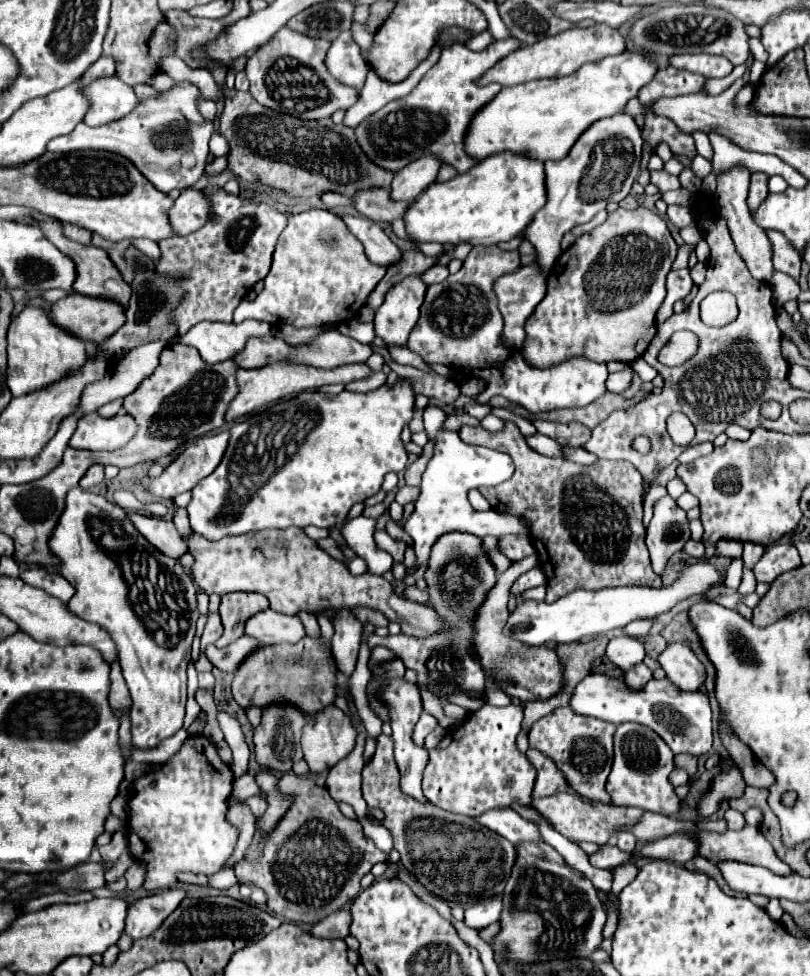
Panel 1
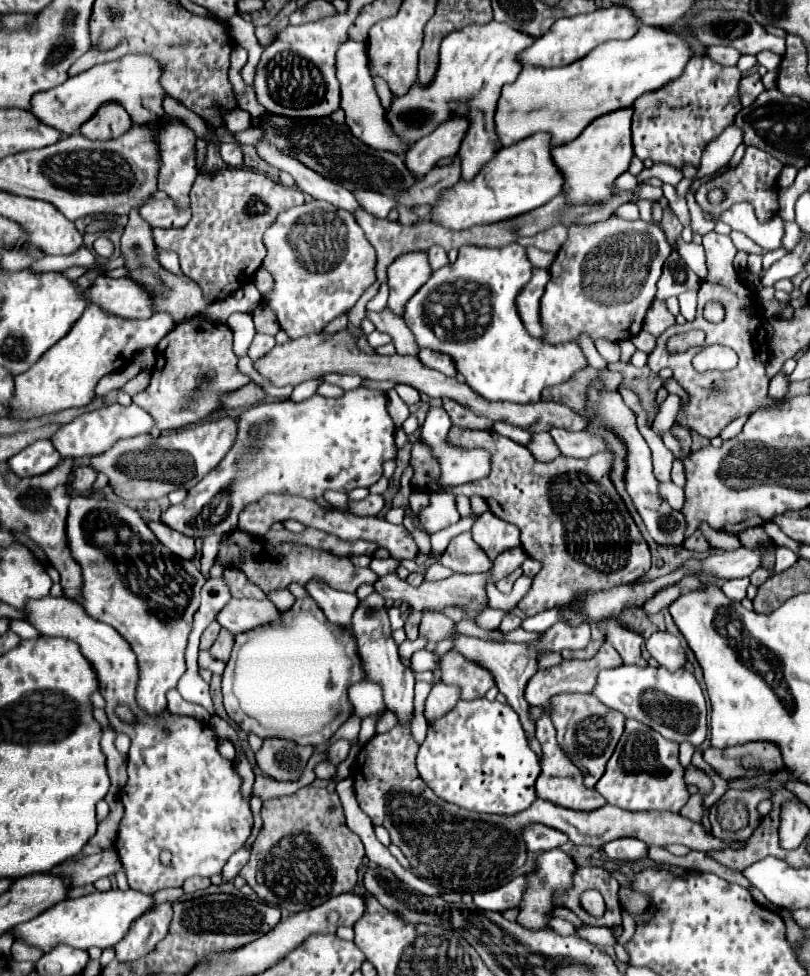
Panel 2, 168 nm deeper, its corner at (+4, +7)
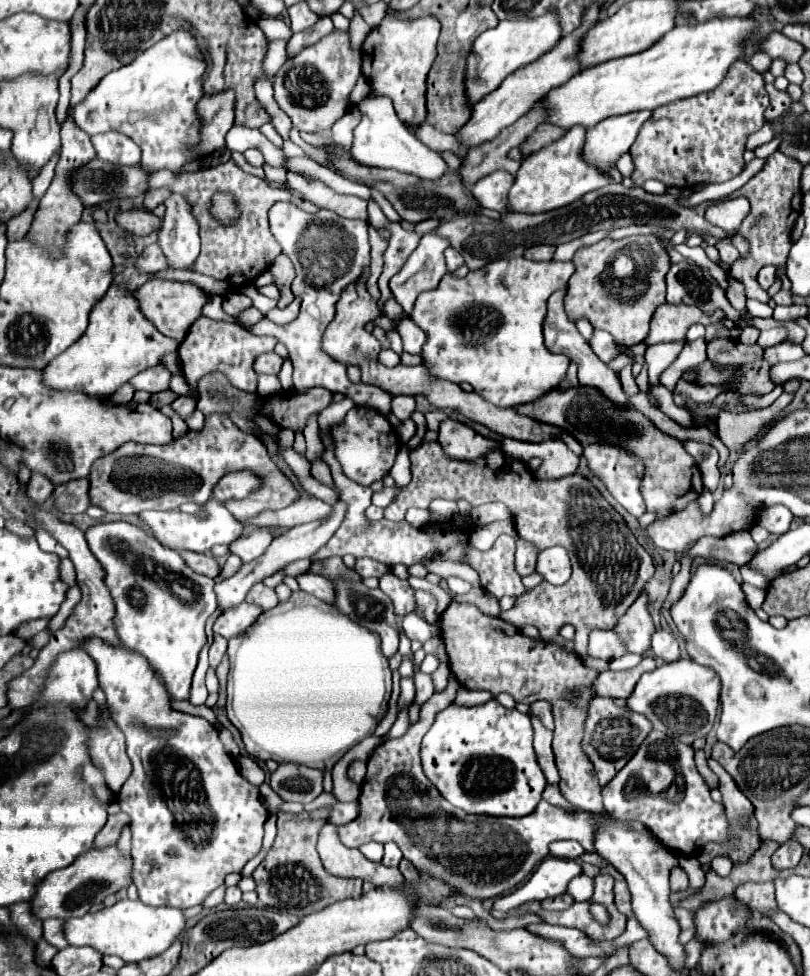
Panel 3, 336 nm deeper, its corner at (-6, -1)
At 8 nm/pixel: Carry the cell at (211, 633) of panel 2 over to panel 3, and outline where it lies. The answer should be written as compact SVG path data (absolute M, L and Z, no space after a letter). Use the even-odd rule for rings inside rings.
M222 636L214 638L214 642L210 646L210 668L216 668L220 664L220 660L226 654L226 646L228 646L228 642Z

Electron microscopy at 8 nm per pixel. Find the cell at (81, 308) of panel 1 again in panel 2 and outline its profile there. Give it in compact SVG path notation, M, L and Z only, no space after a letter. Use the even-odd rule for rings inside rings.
M98 276L94 284L84 292L88 304L100 306L104 312L120 318L150 318L152 302L136 282L128 278L104 278Z

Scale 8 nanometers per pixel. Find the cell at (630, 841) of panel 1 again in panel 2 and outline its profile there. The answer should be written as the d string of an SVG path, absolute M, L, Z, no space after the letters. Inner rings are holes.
M618 838L612 840L604 846L604 852L608 854L608 858L612 860L640 860L646 856L648 846L644 842L640 842L638 838Z

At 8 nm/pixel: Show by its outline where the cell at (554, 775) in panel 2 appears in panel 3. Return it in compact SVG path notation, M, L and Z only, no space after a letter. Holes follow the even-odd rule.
M452 602L440 616L440 630L446 644L450 670L464 688L488 690L494 696L500 692L510 692L514 700L522 704L536 700L546 700L552 704L556 724L552 750L560 770L560 792L578 810L600 812L602 788L590 758L580 746L588 704L596 696L590 684L598 678L598 672L584 666L578 654L564 652L560 646L546 640L528 638L514 624L488 616L474 604Z

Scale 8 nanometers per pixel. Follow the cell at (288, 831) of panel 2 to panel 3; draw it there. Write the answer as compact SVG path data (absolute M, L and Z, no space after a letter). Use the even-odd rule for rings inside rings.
M320 808L314 812L300 812L300 814L278 814L276 840L268 850L266 858L252 874L260 904L268 908L282 908L298 918L304 918L338 900L354 898L362 894L360 878L332 876L322 868L320 856L316 852L316 838L318 838L318 828L326 824L326 816L328 816L328 808Z

